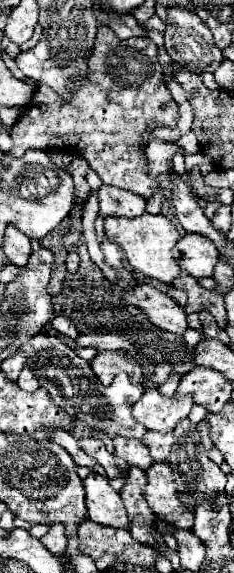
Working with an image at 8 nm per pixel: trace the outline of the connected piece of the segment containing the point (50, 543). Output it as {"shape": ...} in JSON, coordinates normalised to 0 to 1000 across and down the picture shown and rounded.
{"shape":[[[226,916],[218,927],[175,937],[175,948],[235,969],[269,969],[269,962],[286,958],[286,927],[278,916]]]}

